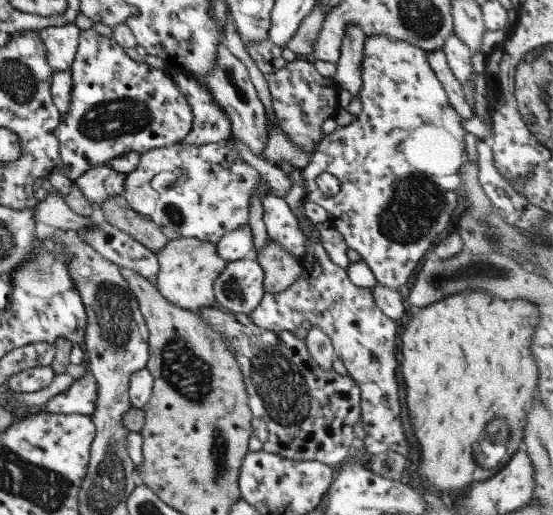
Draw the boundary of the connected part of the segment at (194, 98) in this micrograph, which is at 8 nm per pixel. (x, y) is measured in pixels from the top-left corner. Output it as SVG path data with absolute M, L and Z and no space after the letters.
M165 65L162 70L176 85L192 113L190 131L179 143L204 145L228 138L231 133L230 121L207 88L186 77L174 66Z

